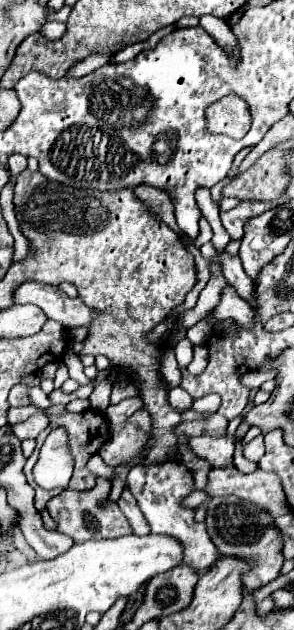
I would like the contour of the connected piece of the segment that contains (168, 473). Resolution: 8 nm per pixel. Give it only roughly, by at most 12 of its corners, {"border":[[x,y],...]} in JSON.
{"border":[[180,459],[138,463],[128,483],[150,531],[186,543],[204,573],[218,559],[206,523],[182,507],[194,473]]}

